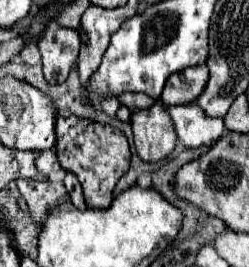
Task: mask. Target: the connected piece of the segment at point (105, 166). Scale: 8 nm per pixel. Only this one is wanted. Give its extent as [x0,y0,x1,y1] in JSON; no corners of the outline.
[55,116,131,210]

